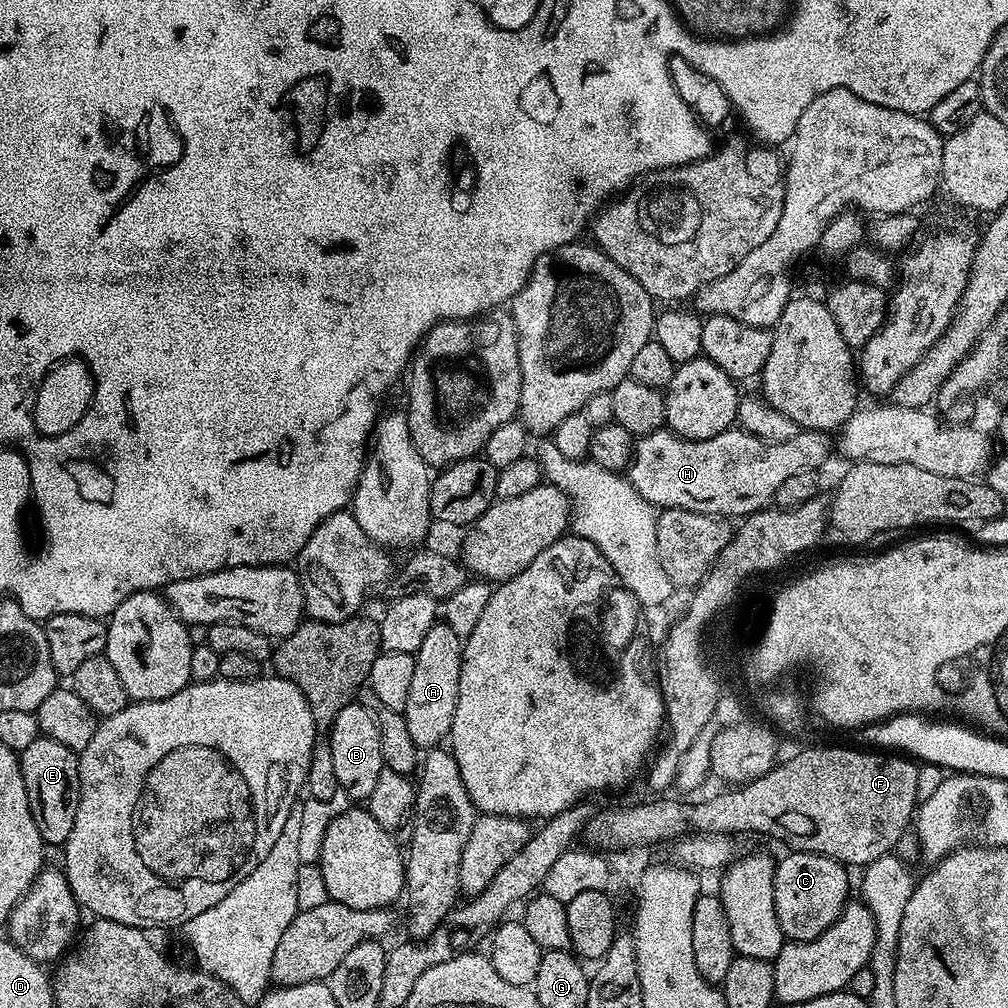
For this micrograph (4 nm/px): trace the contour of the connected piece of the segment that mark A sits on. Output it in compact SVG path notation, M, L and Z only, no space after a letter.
M437 622L428 633L422 646L415 652L414 678L410 681L410 694L406 694L404 717L410 729L410 738L414 738L416 747L431 750L443 745L449 739L454 710L458 706L458 682L462 670L462 637L454 634L450 626Z

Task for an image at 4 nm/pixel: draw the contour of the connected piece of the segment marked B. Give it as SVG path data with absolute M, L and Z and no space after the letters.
M359 702L342 706L342 710L338 710L331 722L330 731L332 733L328 736L328 756L332 759L330 770L338 788L345 791L352 802L367 801L378 782L378 774L382 774L385 767L378 726L370 710L363 708Z

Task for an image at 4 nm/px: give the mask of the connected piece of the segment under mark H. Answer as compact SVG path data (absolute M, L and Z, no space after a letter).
M738 426L728 428L722 434L714 434L714 438L687 440L676 436L673 432L661 430L639 437L635 441L632 459L626 469L626 479L646 498L646 502L656 505L657 509L681 508L694 510L707 516L725 518L743 518L773 503L778 486L799 472L820 470L828 460L829 433L802 430L794 434L787 442L766 444L762 438L754 438L754 434L746 434Z

